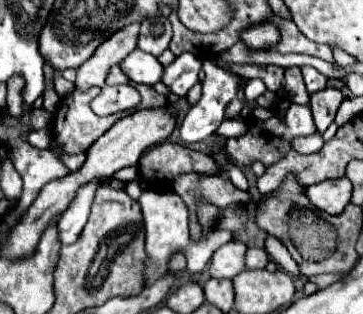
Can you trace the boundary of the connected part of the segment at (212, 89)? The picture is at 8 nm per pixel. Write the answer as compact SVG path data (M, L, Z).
M209 59L203 61L203 71L205 79L201 101L191 107L179 129L179 137L185 145L203 141L215 133L225 117L225 107L235 97L239 87L239 77L229 75Z

